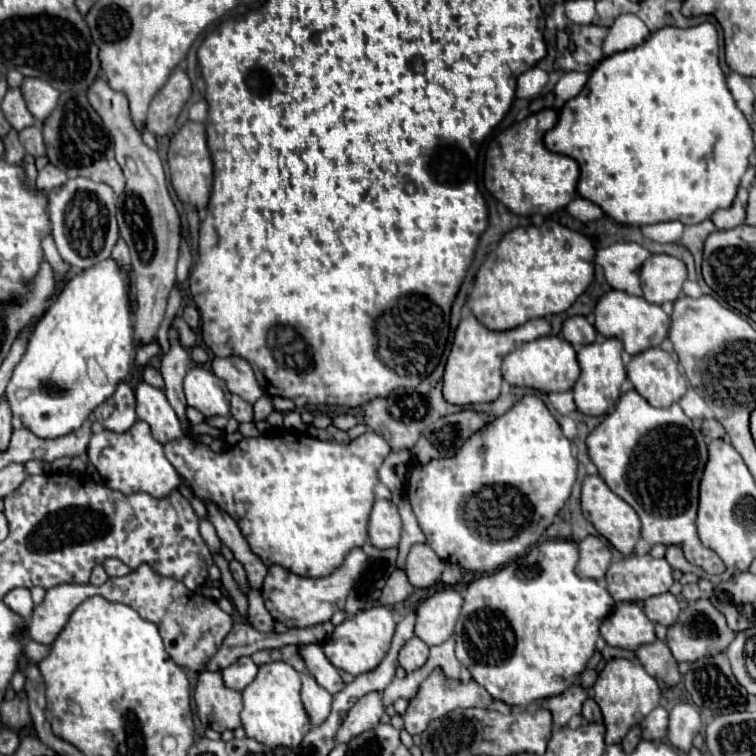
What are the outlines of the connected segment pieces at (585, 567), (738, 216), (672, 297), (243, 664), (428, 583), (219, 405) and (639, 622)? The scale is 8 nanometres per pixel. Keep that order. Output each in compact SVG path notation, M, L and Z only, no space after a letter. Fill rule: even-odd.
M587 536L585 540L579 542L579 562L575 572L581 578L593 578L599 580L605 576L609 564L611 564L611 550L609 546L597 538L597 536Z
M741 188L737 192L737 198L733 202L731 208L727 210L717 210L711 220L713 224L719 228L719 230L729 230L729 228L735 228L739 224L745 222L745 206L747 206L747 190Z
M653 254L641 268L643 298L651 304L675 302L687 280L685 264L669 254Z
M243 656L243 658L239 658L239 662L235 662L223 670L223 680L227 686L231 686L235 690L243 690L255 680L257 670L259 670L259 666L251 660L251 656Z
M413 544L405 570L415 588L431 588L445 570L445 562L427 544Z
M193 366L185 378L187 404L203 416L229 416L229 390L221 378L203 366Z
M619 602L613 614L603 622L601 636L609 646L625 650L637 650L657 640L653 622L635 602Z

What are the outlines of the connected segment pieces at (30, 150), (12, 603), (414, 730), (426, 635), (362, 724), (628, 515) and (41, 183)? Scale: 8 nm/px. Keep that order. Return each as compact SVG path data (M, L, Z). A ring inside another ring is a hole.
M27 126L19 132L19 138L23 142L23 148L27 150L27 154L33 154L35 158L45 154L45 142L41 136L41 128L39 126Z
M13 588L13 590L9 590L3 596L3 602L23 618L29 618L31 612L33 612L33 600L31 600L29 588Z
M435 670L435 674L431 674L431 678L427 678L427 682L423 682L423 686L419 686L419 694L411 700L407 712L403 714L403 722L405 722L405 730L415 736L415 734L421 734L427 724L435 718L441 718L445 714L449 714L451 710L455 708L469 708L469 706L475 706L475 708L497 708L497 702L491 698L491 694L487 694L487 690L483 686L479 686L477 682L469 682L469 684L463 684L463 682L453 682L453 680L447 680L443 678L443 674L439 674L439 670Z
M453 588L429 596L417 608L415 636L429 646L443 644L453 636L461 608L463 608L463 598Z
M369 692L349 710L345 722L339 728L337 742L345 744L345 742L353 740L355 736L375 728L381 722L383 714L385 714L385 706L381 702L381 694L379 692Z
M587 476L583 480L583 494L581 494L581 510L585 518L595 526L595 530L605 536L621 554L629 556L633 554L633 548L641 536L641 522L637 512L623 500L619 498L605 482L601 476Z
M47 164L43 170L39 170L39 176L37 176L37 188L41 190L53 190L61 184L67 182L67 174L63 170L59 170L57 166L53 164Z

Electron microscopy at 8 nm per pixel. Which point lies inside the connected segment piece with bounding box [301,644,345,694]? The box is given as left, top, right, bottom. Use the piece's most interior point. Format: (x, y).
(325, 673)

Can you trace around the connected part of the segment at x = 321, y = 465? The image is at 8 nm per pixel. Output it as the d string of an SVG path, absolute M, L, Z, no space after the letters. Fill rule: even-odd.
M367 430L349 444L275 432L261 434L259 438L243 438L223 452L213 452L207 444L195 442L189 436L171 440L163 448L167 460L191 486L195 498L227 512L239 524L251 550L265 566L279 564L287 566L293 574L315 578L337 570L353 548L361 548L367 542L367 524L375 502L373 488L379 482L377 470L391 452L385 438L373 430Z

